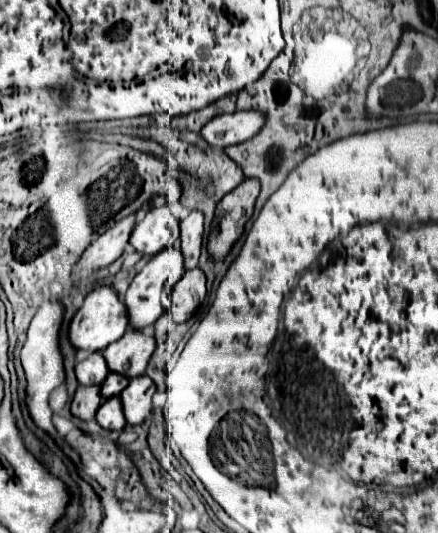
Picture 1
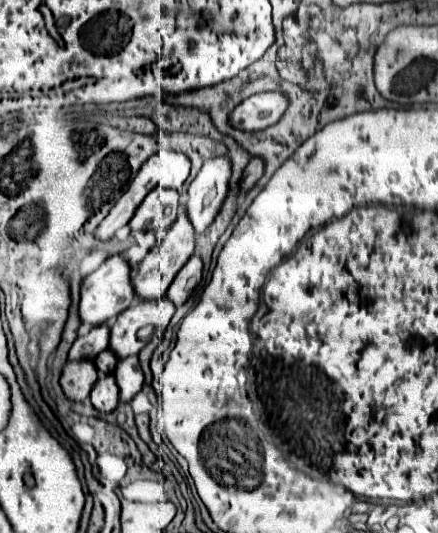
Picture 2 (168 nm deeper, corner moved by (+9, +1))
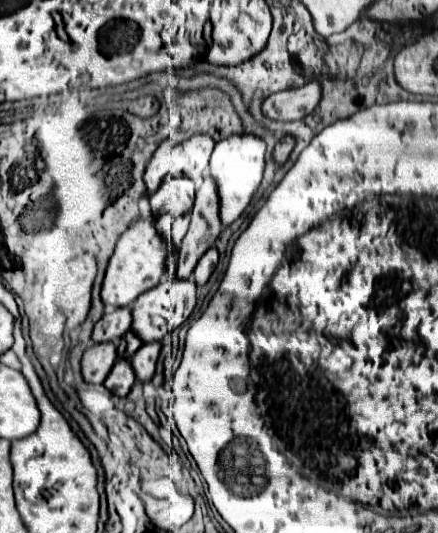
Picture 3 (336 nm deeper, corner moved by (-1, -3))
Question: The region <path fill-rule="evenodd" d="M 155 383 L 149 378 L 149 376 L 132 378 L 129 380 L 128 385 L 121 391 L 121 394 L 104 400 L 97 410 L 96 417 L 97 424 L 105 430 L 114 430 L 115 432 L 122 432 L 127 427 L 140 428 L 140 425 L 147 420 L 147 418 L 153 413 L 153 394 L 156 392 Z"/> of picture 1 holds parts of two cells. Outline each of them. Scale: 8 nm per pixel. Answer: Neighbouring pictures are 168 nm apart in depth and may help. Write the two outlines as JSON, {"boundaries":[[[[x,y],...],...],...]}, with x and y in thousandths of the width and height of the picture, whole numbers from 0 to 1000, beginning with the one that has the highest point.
{"boundaries":[[[[340,705],[301,709],[292,722],[269,739],[281,764],[290,801],[320,803],[320,797],[349,775],[349,739],[354,719]]],[[[272,743],[237,750],[221,769],[219,782],[221,795],[240,807],[260,807],[263,811],[279,811],[290,803],[285,780],[281,779],[281,764]]]]}

